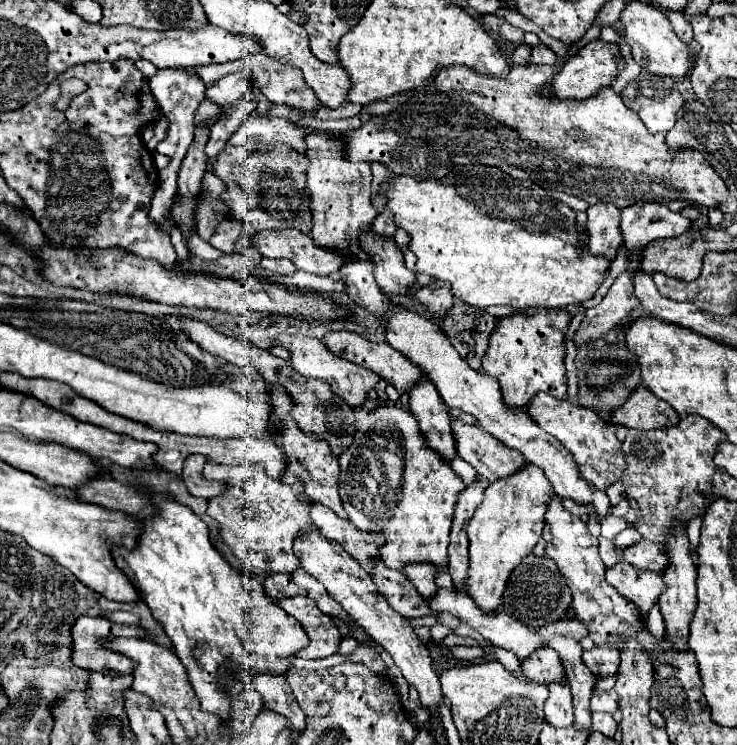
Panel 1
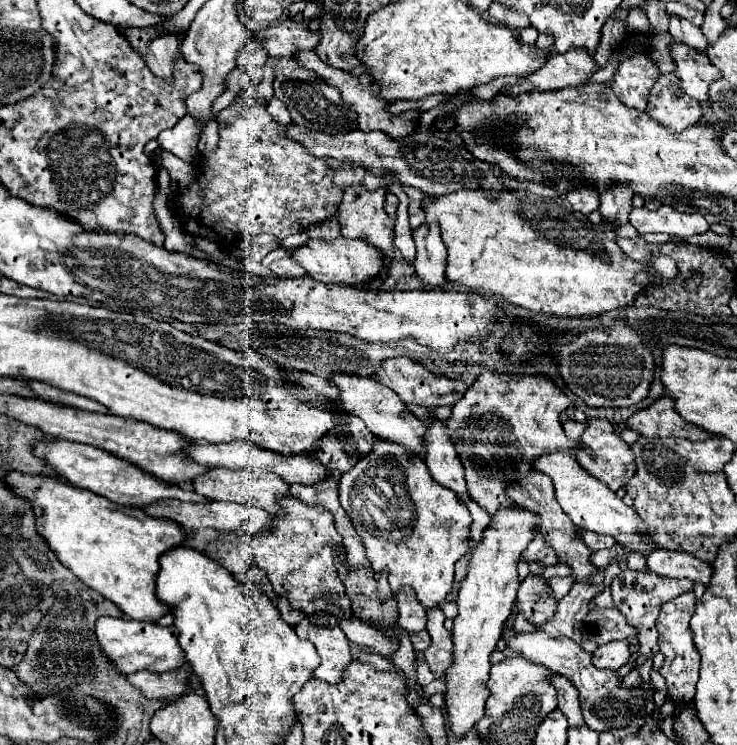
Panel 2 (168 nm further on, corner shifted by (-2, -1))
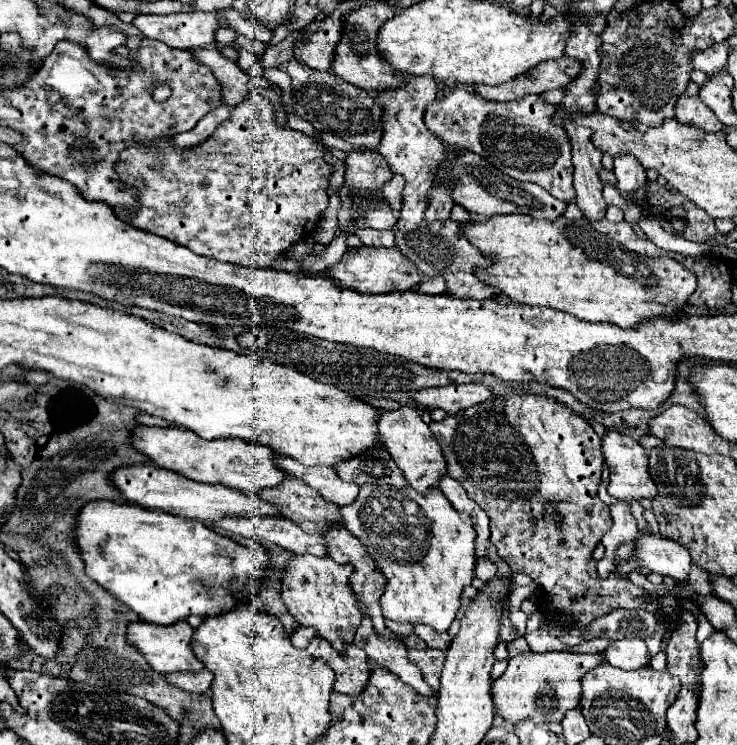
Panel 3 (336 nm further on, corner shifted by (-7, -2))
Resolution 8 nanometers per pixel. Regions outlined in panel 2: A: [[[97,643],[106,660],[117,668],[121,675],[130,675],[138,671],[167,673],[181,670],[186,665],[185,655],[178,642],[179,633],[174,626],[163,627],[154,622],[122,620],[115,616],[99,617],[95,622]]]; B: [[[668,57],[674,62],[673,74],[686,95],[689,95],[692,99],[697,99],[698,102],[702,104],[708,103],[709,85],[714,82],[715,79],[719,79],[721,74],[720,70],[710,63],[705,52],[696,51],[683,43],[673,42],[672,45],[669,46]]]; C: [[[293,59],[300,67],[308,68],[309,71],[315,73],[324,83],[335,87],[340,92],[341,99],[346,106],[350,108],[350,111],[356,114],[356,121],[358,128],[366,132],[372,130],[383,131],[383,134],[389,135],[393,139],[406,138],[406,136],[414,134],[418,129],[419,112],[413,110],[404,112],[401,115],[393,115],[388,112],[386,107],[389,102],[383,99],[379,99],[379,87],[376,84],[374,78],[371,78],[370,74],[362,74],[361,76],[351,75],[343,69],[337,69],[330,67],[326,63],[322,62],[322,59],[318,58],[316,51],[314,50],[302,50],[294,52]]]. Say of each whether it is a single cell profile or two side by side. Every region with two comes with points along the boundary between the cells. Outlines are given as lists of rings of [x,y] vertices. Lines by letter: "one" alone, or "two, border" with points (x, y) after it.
A: one
B: one
C: one

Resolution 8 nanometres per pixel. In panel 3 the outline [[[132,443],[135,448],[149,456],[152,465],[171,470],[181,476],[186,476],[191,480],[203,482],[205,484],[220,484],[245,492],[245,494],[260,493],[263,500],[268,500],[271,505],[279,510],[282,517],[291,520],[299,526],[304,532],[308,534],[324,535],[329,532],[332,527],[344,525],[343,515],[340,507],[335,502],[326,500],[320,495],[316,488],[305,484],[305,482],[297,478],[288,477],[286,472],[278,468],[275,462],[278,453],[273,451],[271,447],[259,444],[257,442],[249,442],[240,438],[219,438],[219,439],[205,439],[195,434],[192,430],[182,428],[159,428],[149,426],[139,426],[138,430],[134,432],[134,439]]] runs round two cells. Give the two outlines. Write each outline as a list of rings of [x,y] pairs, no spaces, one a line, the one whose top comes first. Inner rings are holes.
[[[139,426],[134,432],[135,448],[149,456],[152,465],[171,470],[191,480],[205,484],[220,484],[245,492],[260,493],[280,486],[286,480],[286,472],[275,462],[278,453],[271,447],[240,438],[205,439],[192,430]]]
[[[287,476],[286,480],[280,486],[262,490],[260,496],[263,500],[271,502],[271,505],[275,505],[275,508],[279,510],[282,517],[291,520],[291,522],[297,524],[297,526],[304,532],[308,532],[308,534],[324,535],[332,527],[344,525],[343,515],[339,505],[326,500],[316,488],[305,484],[305,482],[297,478]]]

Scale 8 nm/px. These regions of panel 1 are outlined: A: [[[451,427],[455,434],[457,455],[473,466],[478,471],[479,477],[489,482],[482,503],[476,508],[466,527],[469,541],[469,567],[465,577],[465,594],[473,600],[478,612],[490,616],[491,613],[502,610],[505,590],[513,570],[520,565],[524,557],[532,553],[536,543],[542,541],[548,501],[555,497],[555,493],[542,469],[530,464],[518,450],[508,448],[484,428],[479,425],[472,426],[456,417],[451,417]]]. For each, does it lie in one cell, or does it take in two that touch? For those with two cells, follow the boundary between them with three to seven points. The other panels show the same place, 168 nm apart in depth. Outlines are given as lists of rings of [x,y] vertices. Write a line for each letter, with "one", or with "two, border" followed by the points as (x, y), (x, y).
A: two, border (529, 463), (517, 472), (499, 478), (489, 484)

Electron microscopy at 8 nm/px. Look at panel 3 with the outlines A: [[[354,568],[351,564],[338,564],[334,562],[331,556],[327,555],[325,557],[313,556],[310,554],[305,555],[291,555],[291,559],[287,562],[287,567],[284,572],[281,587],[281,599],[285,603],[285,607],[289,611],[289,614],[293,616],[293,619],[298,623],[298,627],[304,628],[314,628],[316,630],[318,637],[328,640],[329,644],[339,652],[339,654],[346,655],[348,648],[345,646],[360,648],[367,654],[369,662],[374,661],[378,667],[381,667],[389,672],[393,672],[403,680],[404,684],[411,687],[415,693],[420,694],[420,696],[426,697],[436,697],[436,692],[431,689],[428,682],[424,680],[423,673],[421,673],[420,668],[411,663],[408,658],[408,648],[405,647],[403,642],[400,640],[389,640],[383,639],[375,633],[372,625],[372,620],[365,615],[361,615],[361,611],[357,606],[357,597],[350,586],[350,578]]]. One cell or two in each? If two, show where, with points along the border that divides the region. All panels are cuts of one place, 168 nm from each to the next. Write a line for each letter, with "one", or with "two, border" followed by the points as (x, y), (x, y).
A: two, border (363, 615), (353, 636), (352, 645)

